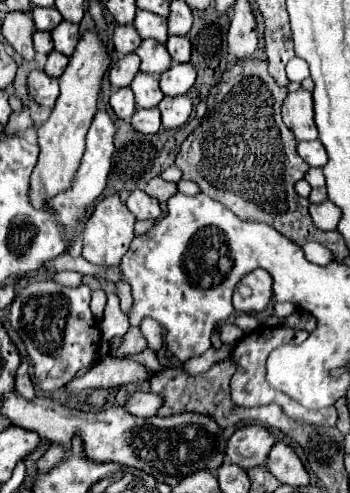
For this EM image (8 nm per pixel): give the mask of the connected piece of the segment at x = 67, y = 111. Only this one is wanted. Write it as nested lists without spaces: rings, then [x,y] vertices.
[[[94,28],[86,30],[76,46],[76,52],[70,58],[68,68],[58,78],[60,96],[56,100],[52,116],[42,128],[38,128],[40,158],[30,180],[30,194],[32,194],[30,198],[36,208],[40,208],[44,200],[72,186],[72,176],[76,174],[84,154],[84,138],[96,114],[96,102],[98,102],[102,78],[108,66],[110,66],[110,54],[108,54],[106,42],[98,38],[98,32]]]

